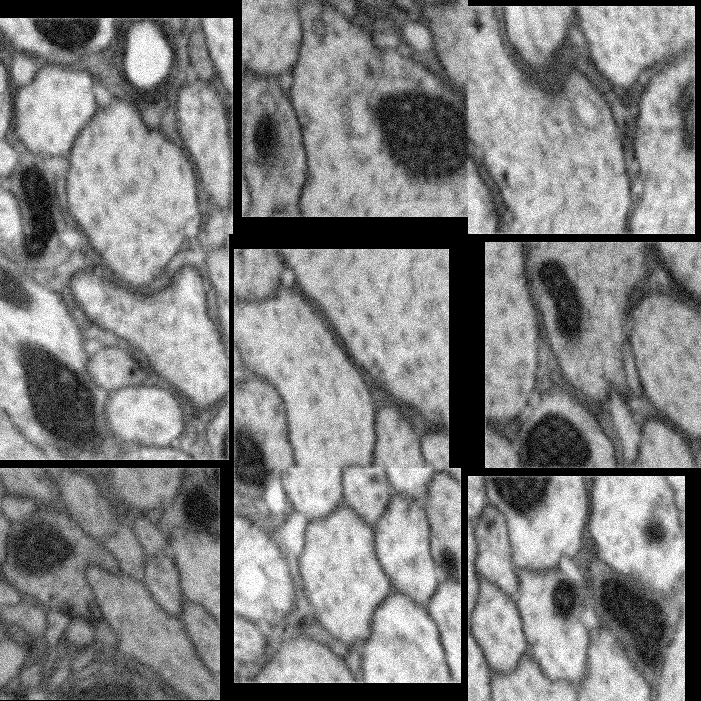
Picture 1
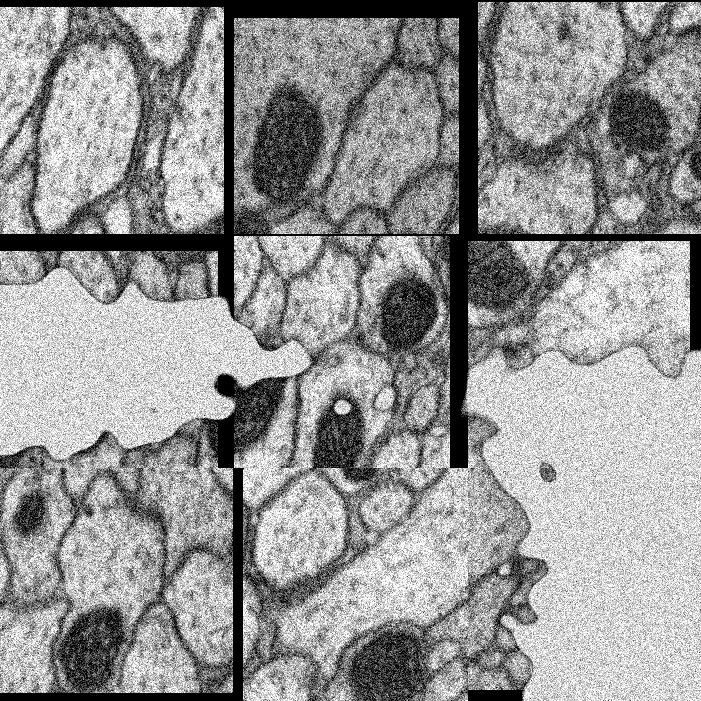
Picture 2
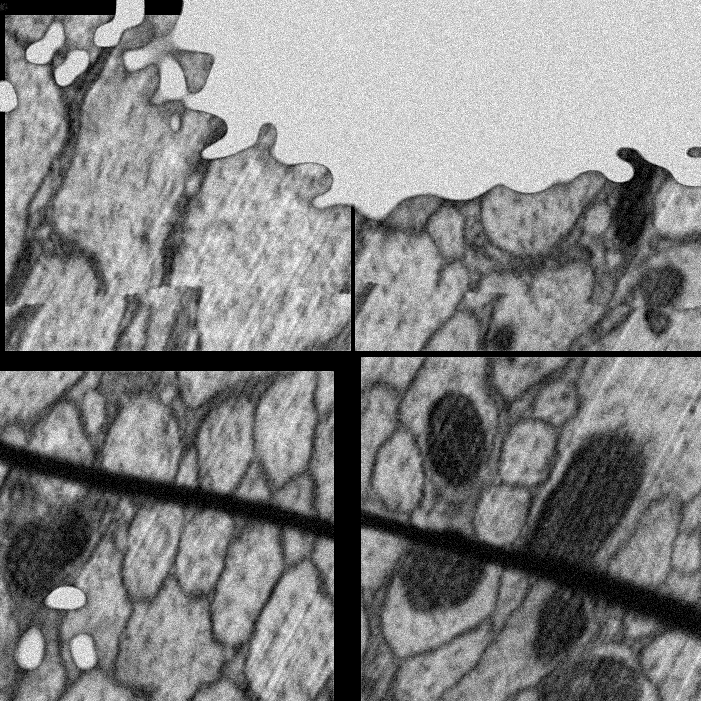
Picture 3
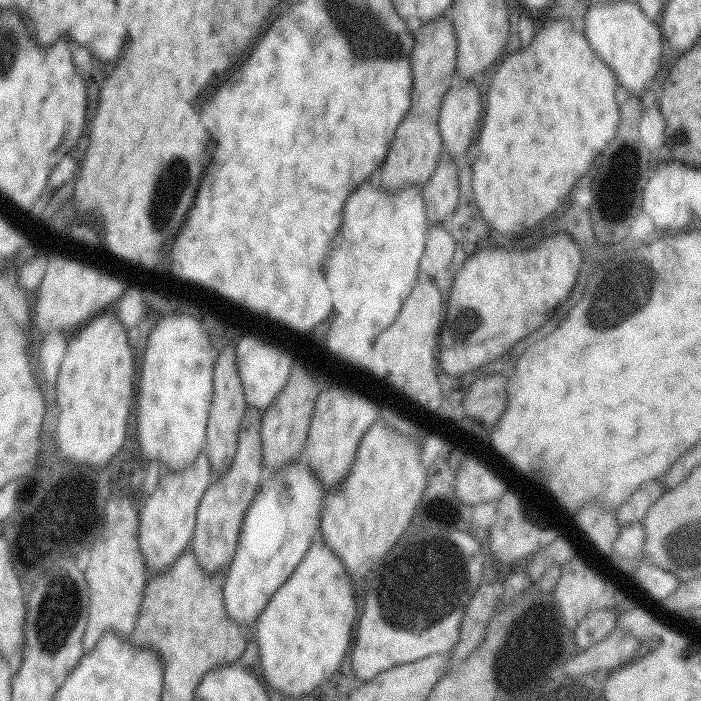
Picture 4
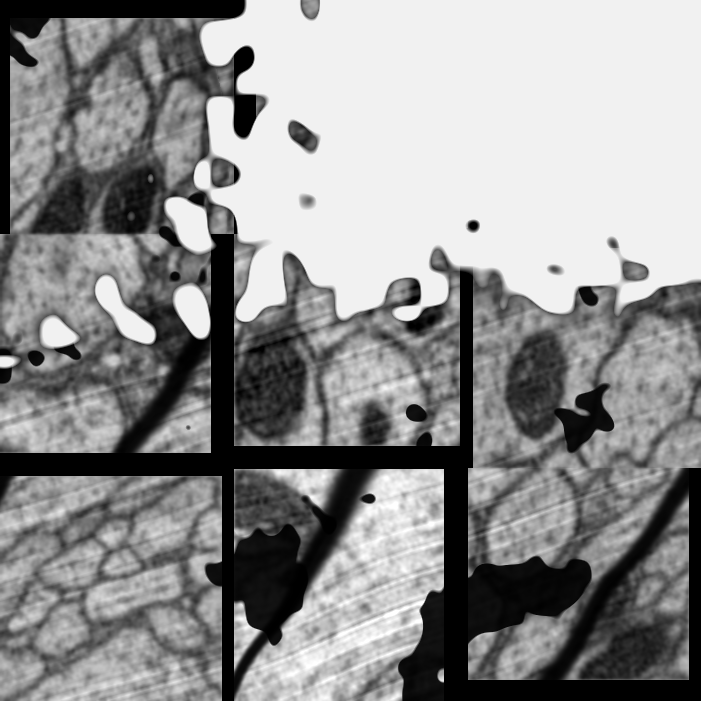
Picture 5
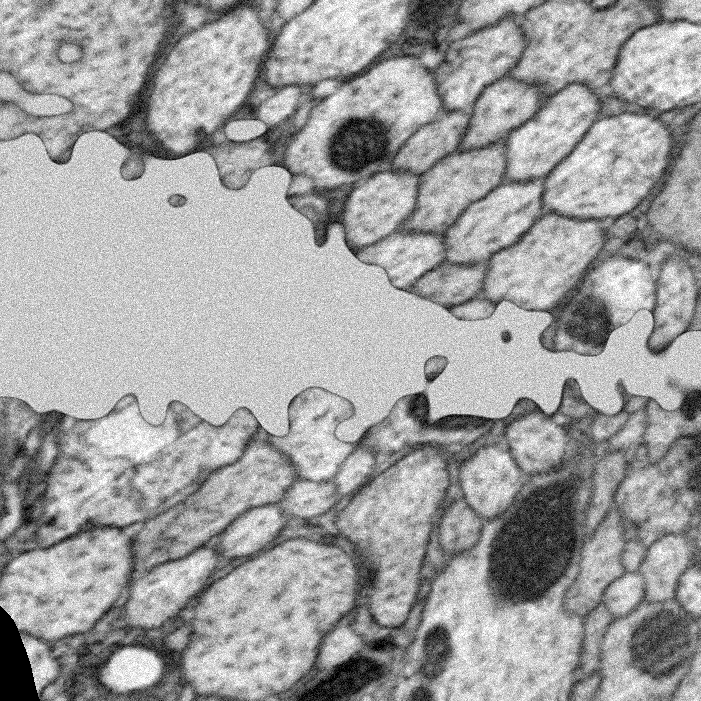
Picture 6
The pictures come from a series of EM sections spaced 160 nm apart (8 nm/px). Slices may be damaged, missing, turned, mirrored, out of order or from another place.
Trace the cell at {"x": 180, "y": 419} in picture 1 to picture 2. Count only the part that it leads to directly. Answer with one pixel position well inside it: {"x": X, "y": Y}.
{"x": 399, "y": 458}

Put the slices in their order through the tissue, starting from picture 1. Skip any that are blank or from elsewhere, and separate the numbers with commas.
1, 6, 3, 4, 5, 2

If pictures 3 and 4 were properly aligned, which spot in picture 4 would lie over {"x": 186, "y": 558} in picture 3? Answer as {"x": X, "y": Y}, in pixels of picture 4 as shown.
{"x": 198, "y": 564}

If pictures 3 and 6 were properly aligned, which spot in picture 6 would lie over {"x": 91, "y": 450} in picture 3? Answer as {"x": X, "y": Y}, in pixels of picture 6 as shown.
{"x": 294, "y": 101}

